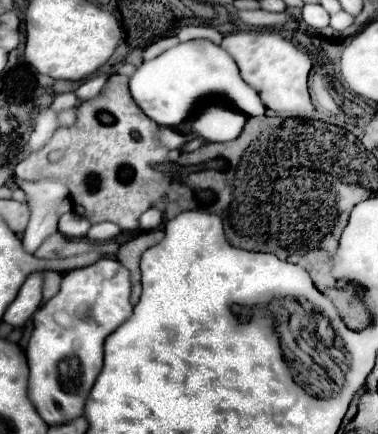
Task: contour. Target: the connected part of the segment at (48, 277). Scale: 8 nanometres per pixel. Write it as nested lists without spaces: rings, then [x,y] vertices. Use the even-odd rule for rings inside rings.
[[[41,272],[41,276],[43,276],[43,300],[41,300],[41,304],[43,304],[43,302],[47,302],[51,296],[57,294],[57,288],[59,288],[61,278],[55,276],[53,272]]]

